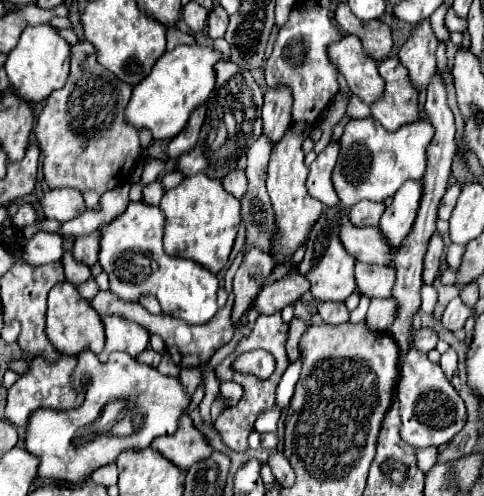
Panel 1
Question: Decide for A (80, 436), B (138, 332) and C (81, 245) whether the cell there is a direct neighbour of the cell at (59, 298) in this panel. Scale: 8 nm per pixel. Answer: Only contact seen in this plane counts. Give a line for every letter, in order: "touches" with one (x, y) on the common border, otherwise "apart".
A: touches (89, 349)
B: touches (104, 336)
C: apart

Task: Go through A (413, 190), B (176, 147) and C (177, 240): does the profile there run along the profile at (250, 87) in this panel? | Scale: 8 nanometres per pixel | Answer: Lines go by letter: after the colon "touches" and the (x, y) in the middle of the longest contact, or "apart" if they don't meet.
A: apart
B: touches (198, 135)
C: touches (203, 173)

